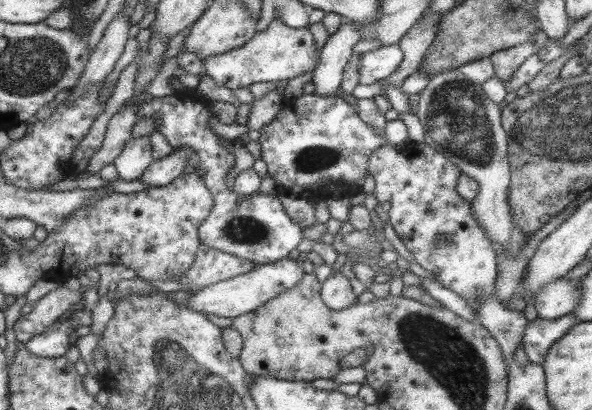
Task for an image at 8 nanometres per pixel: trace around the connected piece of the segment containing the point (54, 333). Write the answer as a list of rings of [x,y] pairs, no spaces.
[[[68,315],[59,320],[44,333],[34,336],[27,342],[28,351],[36,358],[56,358],[63,357],[70,349],[70,335],[74,331],[74,322]]]

